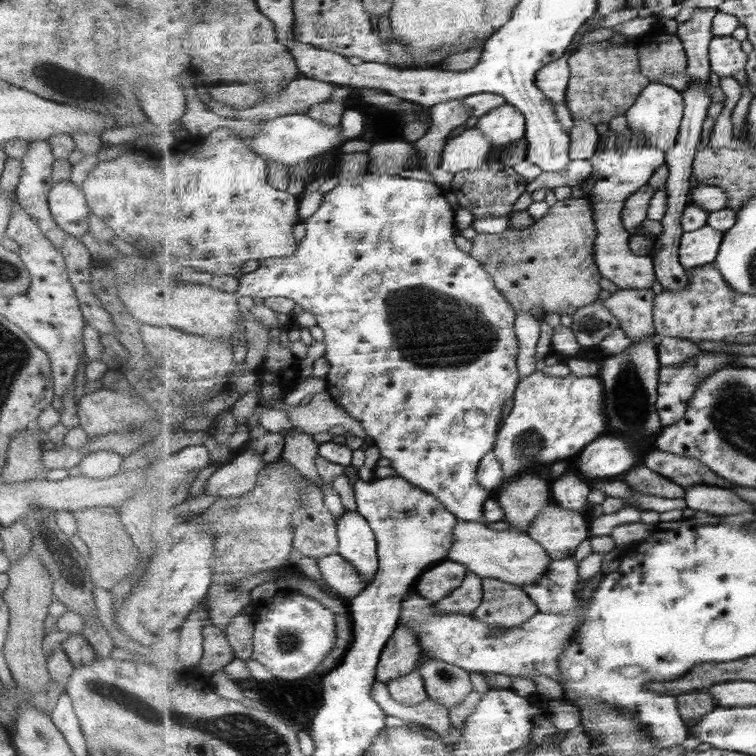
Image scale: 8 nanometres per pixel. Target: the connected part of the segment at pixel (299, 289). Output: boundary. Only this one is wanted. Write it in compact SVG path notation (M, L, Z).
M367 171L362 177L357 177L356 179L351 179L349 181L340 182L335 188L331 189L328 193L323 195L322 203L319 206L318 210L314 214L306 219L304 222L306 224L306 235L302 238L300 242L300 248L297 249L297 252L293 256L281 257L281 258L267 258L261 259L259 261L260 266L257 270L249 272L247 274L240 274L238 276L239 285L237 287L236 293L238 296L249 296L251 299L258 296L259 298L273 298L273 296L283 296L285 298L291 298L295 301L303 310L311 312L316 320L317 325L324 332L324 344L326 345L326 350L324 353L324 358L329 362L330 370L326 376L328 382L329 392L334 401L337 401L349 415L353 416L355 419L359 419L359 422L363 424L367 435L372 439L374 446L378 447L381 450L382 458L388 459L390 461L390 466L395 470L397 475L401 476L403 479L407 479L409 482L419 486L431 494L434 498L437 498L446 508L449 510L449 513L457 516L459 521L467 522L480 522L483 520L483 515L485 511L485 502L494 498L494 494L490 494L483 485L480 483L478 474L480 473L479 464L483 461L483 458L492 453L494 447L496 446L496 441L498 438L498 432L500 429L499 420L503 416L503 408L507 404L509 398L514 398L517 387L520 384L519 381L519 364L517 364L517 359L519 359L519 336L517 336L517 330L515 330L517 322L517 314L514 310L512 303L509 302L508 298L505 298L505 294L501 292L500 288L496 286L495 280L493 280L492 274L489 274L489 271L473 256L468 252L462 252L457 248L455 244L455 210L449 204L447 200L447 190L443 187L440 187L434 181L422 181L415 180L413 178L400 177L398 175L377 175L372 174Z

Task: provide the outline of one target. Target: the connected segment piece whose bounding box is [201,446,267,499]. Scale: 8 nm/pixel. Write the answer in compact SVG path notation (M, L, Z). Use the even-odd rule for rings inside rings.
M249 446L243 452L235 456L226 464L220 466L205 482L205 490L201 494L211 495L213 497L219 497L219 499L227 499L230 497L245 497L245 494L250 494L255 490L257 481L261 470L267 466L265 462L261 461L261 458L255 454Z

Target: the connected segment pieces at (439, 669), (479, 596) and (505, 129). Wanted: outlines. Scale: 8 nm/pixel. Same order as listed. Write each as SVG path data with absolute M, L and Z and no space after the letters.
M442 660L425 661L421 674L431 699L443 703L447 709L463 702L473 692L470 670L449 664Z
M469 571L464 583L433 607L443 613L472 615L482 605L483 598L483 579Z
M505 104L479 118L474 126L491 139L493 146L503 149L510 143L525 139L526 116L517 107Z

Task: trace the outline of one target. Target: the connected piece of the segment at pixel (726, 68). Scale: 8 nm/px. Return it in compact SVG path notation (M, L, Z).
M715 37L709 44L711 70L721 76L735 76L746 69L749 54L745 52L742 42L732 38Z

